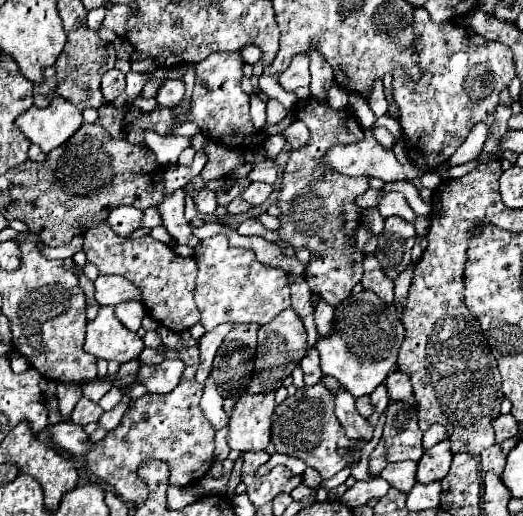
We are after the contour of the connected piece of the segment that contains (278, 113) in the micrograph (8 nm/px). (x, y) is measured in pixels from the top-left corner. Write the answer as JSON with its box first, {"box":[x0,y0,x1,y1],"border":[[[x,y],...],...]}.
{"box":[266,100,290,124],"border":[[[270,100],[268,104],[266,104],[268,108],[266,108],[266,114],[268,114],[268,124],[280,124],[290,112],[278,102],[278,100]]]}

